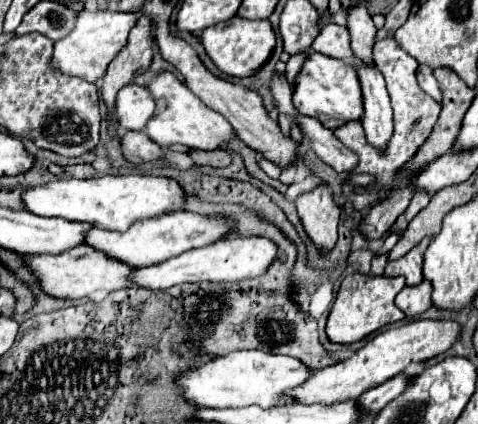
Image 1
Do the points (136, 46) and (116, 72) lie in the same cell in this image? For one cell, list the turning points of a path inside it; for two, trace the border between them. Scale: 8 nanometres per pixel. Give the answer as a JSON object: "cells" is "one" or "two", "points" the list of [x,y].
{"cells":"one","points":[[120,72]]}

